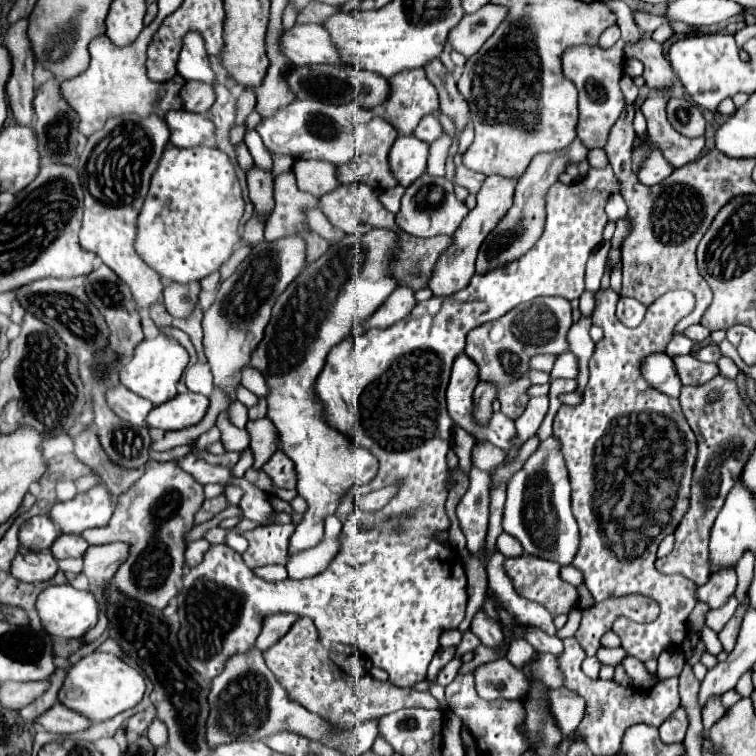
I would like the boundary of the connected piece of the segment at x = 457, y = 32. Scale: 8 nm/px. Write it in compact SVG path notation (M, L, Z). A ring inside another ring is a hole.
M486 4L476 14L466 14L458 28L454 28L448 34L448 40L452 48L466 58L470 58L474 52L480 50L482 42L498 28L498 24L504 20L504 14L508 10L502 6Z

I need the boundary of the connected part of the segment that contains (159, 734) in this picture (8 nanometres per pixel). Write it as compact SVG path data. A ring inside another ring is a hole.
M158 718L150 724L150 728L148 728L148 740L156 746L156 748L160 748L160 746L166 746L166 740L168 740L168 732L166 732L166 726L164 726L164 722L160 722Z

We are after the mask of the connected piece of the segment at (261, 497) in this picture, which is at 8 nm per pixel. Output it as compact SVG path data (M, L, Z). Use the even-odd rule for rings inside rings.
M234 478L234 484L244 488L244 498L242 498L242 514L248 520L254 520L262 526L274 524L274 508L268 500L268 496L264 494L264 490L256 488L254 484L250 484L246 478Z

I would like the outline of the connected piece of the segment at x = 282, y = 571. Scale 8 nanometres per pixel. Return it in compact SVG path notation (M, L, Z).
M272 564L272 566L260 566L260 568L254 568L254 572L258 576L262 576L264 580L286 580L288 578L288 572L286 572L286 566L282 564Z

